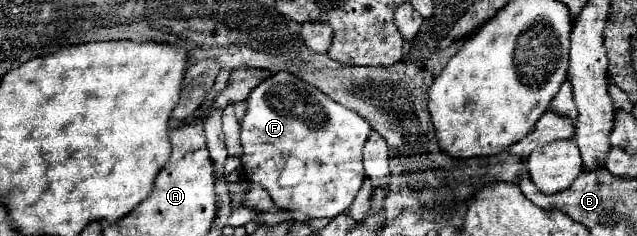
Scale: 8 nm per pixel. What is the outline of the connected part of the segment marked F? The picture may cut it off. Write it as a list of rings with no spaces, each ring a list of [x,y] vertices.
[[[277,72],[261,82],[247,98],[247,114],[241,122],[243,174],[247,180],[261,184],[281,210],[299,210],[311,218],[335,218],[351,206],[361,188],[365,178],[361,150],[371,130],[367,120],[337,104],[315,86],[293,74]]]

